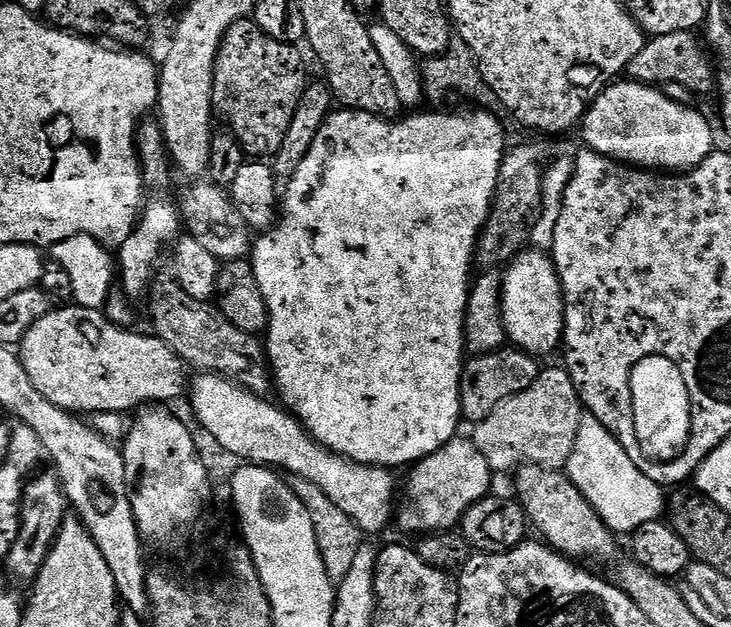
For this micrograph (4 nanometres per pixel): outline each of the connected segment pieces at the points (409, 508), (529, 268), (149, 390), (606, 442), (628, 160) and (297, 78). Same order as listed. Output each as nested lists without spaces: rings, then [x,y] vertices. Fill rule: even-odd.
[[[454,438],[446,446],[434,450],[434,454],[411,465],[408,485],[405,488],[403,485],[402,495],[394,512],[395,523],[400,523],[402,531],[431,534],[455,529],[466,510],[470,510],[470,506],[493,491],[492,467],[472,445],[471,439],[460,439]]]
[[[521,251],[520,255],[507,265],[504,272],[504,325],[508,331],[508,340],[523,352],[543,358],[547,352],[561,347],[564,339],[564,291],[556,273],[556,265],[551,255],[540,252]]]
[[[56,306],[50,314],[46,314],[46,318],[30,326],[30,330],[18,345],[18,355],[22,366],[26,366],[26,374],[30,374],[30,382],[34,382],[34,387],[38,389],[38,394],[42,394],[46,402],[54,402],[54,406],[73,414],[128,414],[131,408],[140,410],[145,406],[164,406],[169,403],[167,400],[176,400],[183,392],[185,395],[190,376],[187,376],[189,373],[184,361],[155,334],[143,336],[142,333],[134,331],[108,320],[99,308]]]
[[[588,418],[581,424],[566,465],[566,475],[584,501],[595,510],[600,521],[614,533],[633,534],[643,523],[659,521],[665,515],[665,489],[646,478],[646,474],[630,462],[630,454],[622,450],[620,443],[610,434],[610,430],[606,430],[606,426],[602,426],[602,422]]]
[[[622,81],[606,87],[585,113],[580,130],[591,151],[629,166],[666,172],[691,171],[712,155],[714,134],[700,113],[674,102],[653,85]]]
[[[252,18],[239,20],[234,26],[230,26],[220,43],[220,53],[214,70],[212,107],[215,115],[224,119],[223,127],[232,133],[232,137],[244,147],[249,157],[275,157],[286,138],[286,130],[290,130],[290,122],[294,122],[294,110],[298,110],[298,102],[310,80],[304,73],[304,60],[296,51],[293,45],[280,44],[270,38]]]

